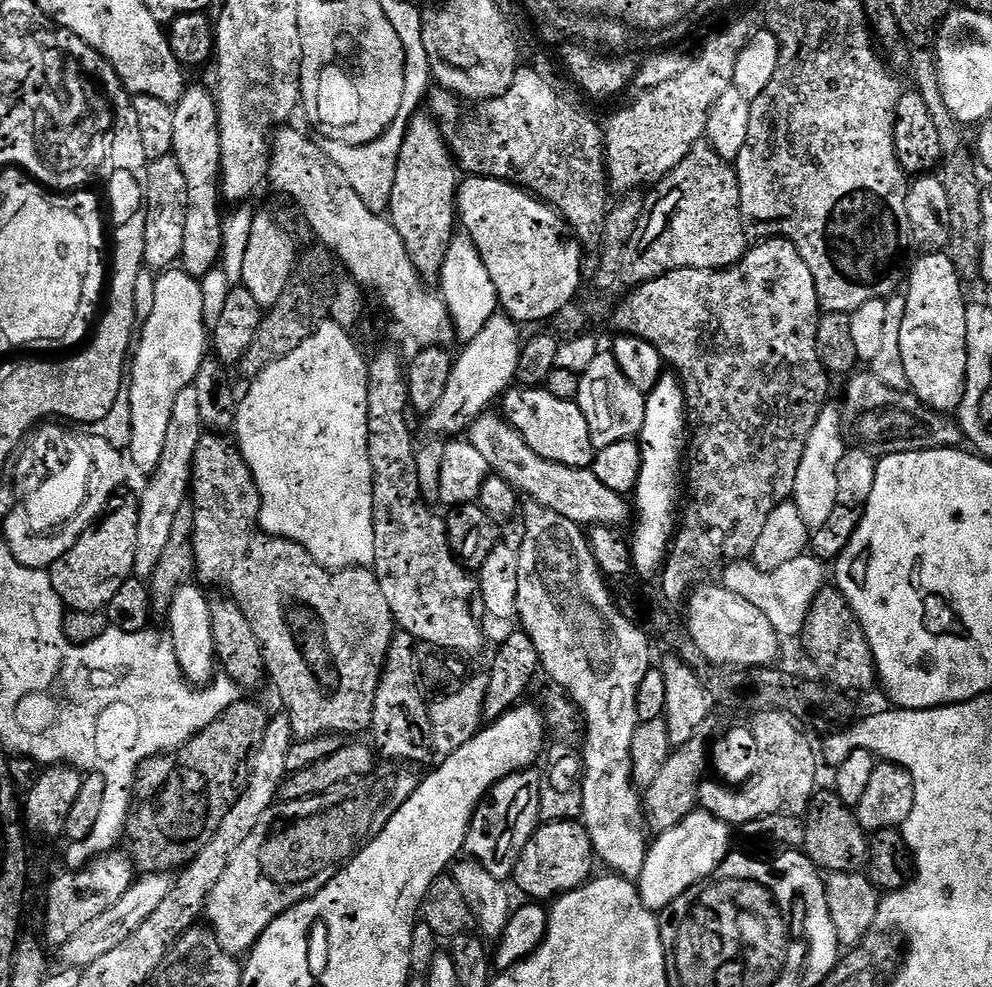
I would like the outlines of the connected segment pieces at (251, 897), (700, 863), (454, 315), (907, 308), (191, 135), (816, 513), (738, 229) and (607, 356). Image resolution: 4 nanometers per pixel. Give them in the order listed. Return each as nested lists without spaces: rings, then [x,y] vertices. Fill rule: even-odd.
[[[404,762],[382,764],[368,775],[332,788],[329,792],[307,796],[301,800],[277,802],[270,810],[266,810],[266,814],[262,814],[262,818],[258,818],[258,826],[254,826],[250,838],[242,842],[238,854],[230,858],[226,874],[222,874],[218,886],[214,886],[208,899],[206,920],[225,952],[251,952],[270,922],[277,920],[284,912],[289,912],[295,904],[301,904],[318,894],[318,890],[327,886],[348,865],[348,861],[383,830],[386,822],[390,822],[390,818],[394,818],[394,814],[398,814],[398,810],[406,806],[406,798],[414,794],[421,777],[415,776],[408,769],[411,767]]]
[[[697,810],[691,812],[682,822],[678,822],[678,826],[659,833],[651,841],[638,881],[640,897],[645,906],[651,912],[659,914],[670,906],[670,902],[686,894],[686,890],[711,876],[730,855],[728,832],[729,825],[723,824],[709,812]]]
[[[467,234],[453,236],[450,250],[446,250],[446,262],[442,262],[438,291],[446,302],[456,340],[460,342],[478,338],[482,326],[486,326],[486,322],[490,322],[490,318],[494,318],[500,308],[500,299],[494,290],[494,278],[490,278],[490,270],[486,270],[480,249]]]
[[[932,250],[917,262],[912,273],[907,273],[908,297],[904,300],[904,317],[900,320],[898,343],[902,350],[902,366],[906,366],[908,388],[923,404],[936,412],[952,414],[963,400],[965,376],[967,374],[966,312],[968,304],[960,289],[962,277],[948,257],[947,251]]]
[[[197,82],[185,89],[185,92],[174,105],[174,146],[172,155],[183,167],[183,173],[188,182],[188,214],[186,216],[186,242],[182,246],[180,260],[185,272],[201,278],[221,263],[224,251],[224,226],[225,217],[220,217],[220,204],[222,193],[220,190],[220,163],[222,162],[222,146],[220,145],[220,105],[217,97],[203,83]]]
[[[829,402],[819,412],[818,421],[806,440],[806,448],[798,464],[797,477],[794,480],[792,502],[798,506],[798,512],[810,530],[822,526],[830,518],[831,511],[838,505],[837,468],[838,462],[845,456],[847,449],[848,440],[844,435],[839,407]]]
[[[701,142],[694,145],[690,154],[682,158],[679,166],[660,181],[658,191],[661,192],[661,196],[653,204],[647,205],[644,219],[636,221],[634,234],[629,238],[628,245],[624,247],[620,279],[625,285],[645,284],[679,268],[698,270],[731,268],[748,253],[749,233],[744,227],[740,213],[740,191],[735,167],[729,161],[722,159],[713,150],[711,144]]]
[[[600,351],[594,362],[590,362],[590,366],[579,373],[579,377],[580,393],[576,403],[580,405],[582,414],[586,414],[586,426],[590,426],[593,449],[599,450],[614,446],[614,442],[639,437],[642,422],[646,418],[646,396],[638,390],[638,386],[634,386],[634,382],[630,382],[630,378],[626,378],[626,374],[622,374],[611,351]]]

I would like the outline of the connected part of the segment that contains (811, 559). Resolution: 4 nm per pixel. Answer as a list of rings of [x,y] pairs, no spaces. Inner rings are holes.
[[[811,554],[793,558],[786,562],[786,566],[778,566],[778,570],[773,572],[762,570],[748,558],[733,560],[725,568],[728,569],[724,572],[724,580],[722,579],[723,587],[746,598],[746,602],[751,602],[753,606],[758,606],[758,610],[762,610],[762,614],[770,618],[774,630],[781,638],[799,637],[803,633],[812,603],[826,586],[825,561]]]

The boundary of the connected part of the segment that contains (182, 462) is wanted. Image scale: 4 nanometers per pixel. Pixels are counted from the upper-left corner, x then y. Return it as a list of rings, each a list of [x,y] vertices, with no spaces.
[[[196,387],[182,390],[178,394],[177,401],[174,402],[174,415],[170,418],[170,430],[166,433],[166,447],[162,450],[162,462],[158,466],[156,473],[151,475],[148,489],[138,497],[140,505],[140,517],[138,518],[138,550],[134,558],[136,567],[135,575],[140,578],[151,577],[152,572],[158,566],[162,558],[162,550],[166,550],[166,542],[170,539],[170,530],[174,527],[174,518],[178,518],[178,510],[186,506],[186,501],[190,496],[192,486],[192,467],[196,451],[200,445],[200,439],[206,435],[206,429],[202,422],[201,405],[198,402],[198,390]]]

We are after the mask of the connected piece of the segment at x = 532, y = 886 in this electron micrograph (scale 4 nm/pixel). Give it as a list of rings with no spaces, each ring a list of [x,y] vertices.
[[[550,820],[541,823],[530,842],[526,842],[526,850],[522,850],[516,863],[514,881],[533,901],[552,902],[593,879],[595,864],[598,864],[596,849],[592,847],[592,839],[583,823]]]

